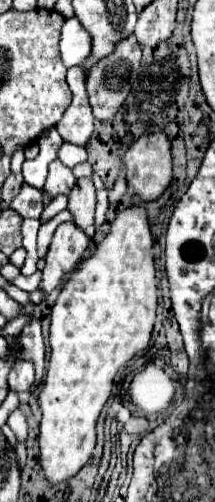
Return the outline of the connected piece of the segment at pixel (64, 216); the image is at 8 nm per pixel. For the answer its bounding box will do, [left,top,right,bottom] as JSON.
[37,209,73,258]

